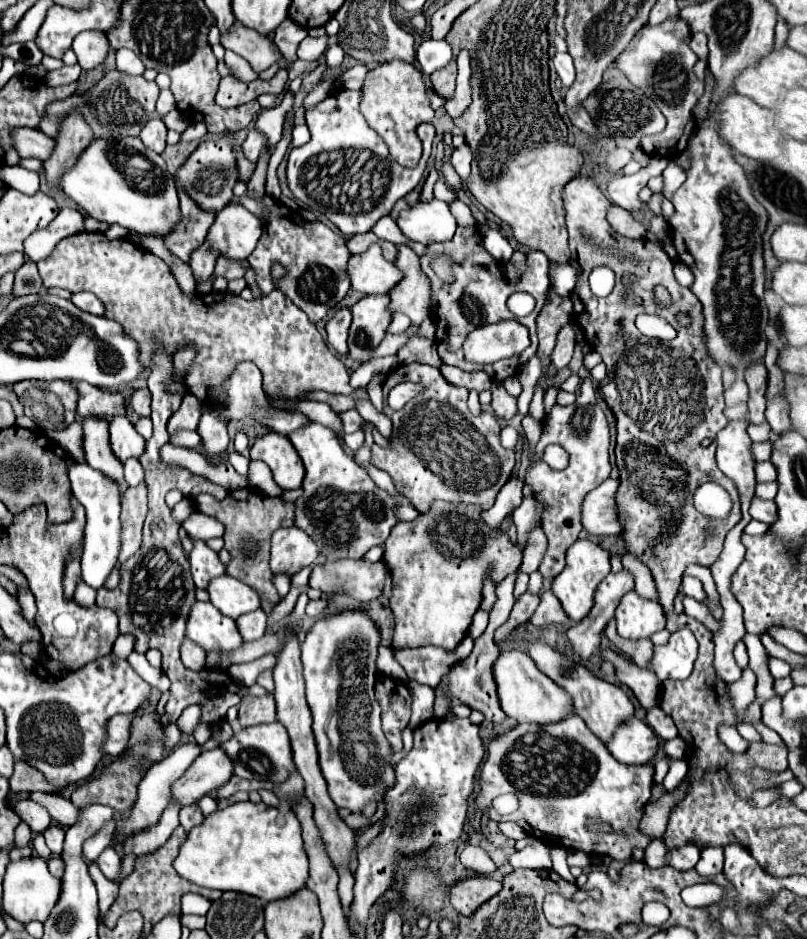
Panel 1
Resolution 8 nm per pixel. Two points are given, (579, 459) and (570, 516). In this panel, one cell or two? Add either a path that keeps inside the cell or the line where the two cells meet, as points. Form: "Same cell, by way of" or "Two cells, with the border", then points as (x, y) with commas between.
Same cell, by way of (584, 485)

